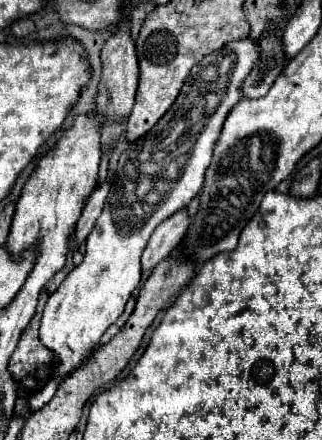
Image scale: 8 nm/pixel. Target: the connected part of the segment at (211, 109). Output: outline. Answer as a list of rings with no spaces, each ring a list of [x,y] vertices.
[[[246,35],[206,55],[190,71],[180,95],[156,127],[120,155],[112,193],[86,237],[84,261],[48,297],[42,315],[40,341],[56,355],[56,377],[66,377],[92,355],[100,337],[122,315],[126,301],[140,283],[140,257],[150,235],[202,189],[226,115],[244,97],[242,83],[260,59],[260,39]]]

